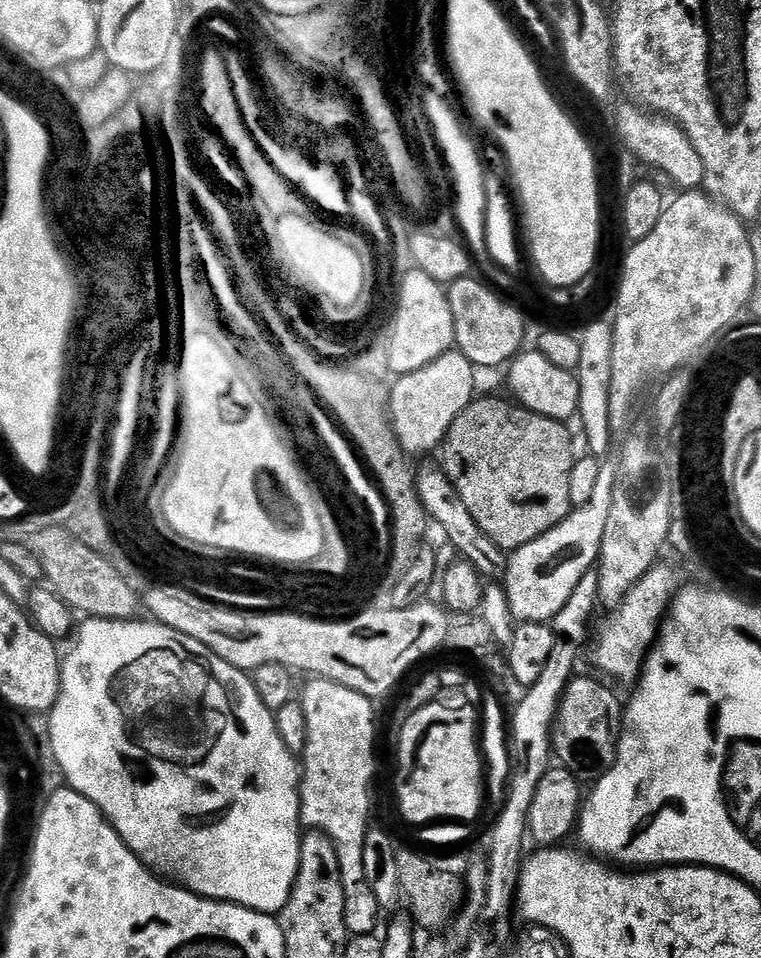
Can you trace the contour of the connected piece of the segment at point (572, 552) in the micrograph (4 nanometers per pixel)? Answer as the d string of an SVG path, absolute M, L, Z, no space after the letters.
M610 462L601 463L600 473L594 486L590 502L581 508L573 508L572 513L558 526L546 530L534 542L526 542L516 552L508 556L508 566L504 569L502 585L508 596L509 610L517 621L538 620L551 622L558 610L566 606L570 594L574 594L574 586L582 579L582 574L593 571L600 559L600 547L602 546L602 534L606 534L606 522L610 518L610 505L614 503L614 486L616 485L616 464Z

